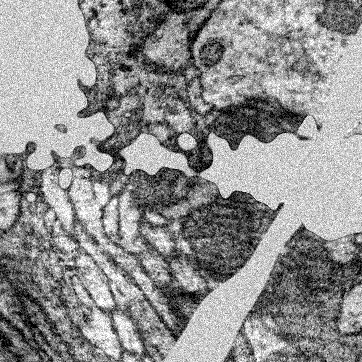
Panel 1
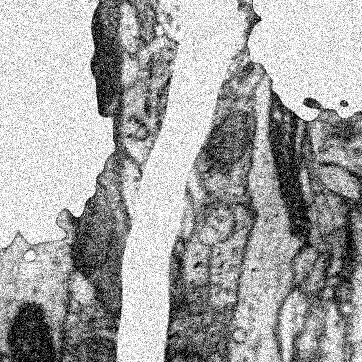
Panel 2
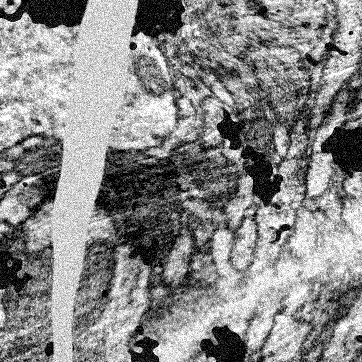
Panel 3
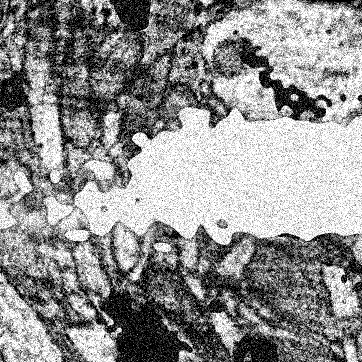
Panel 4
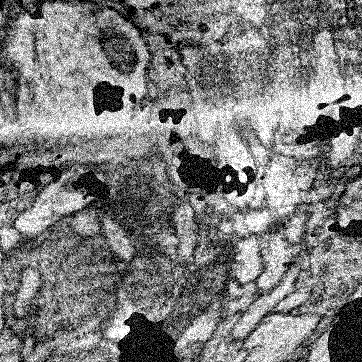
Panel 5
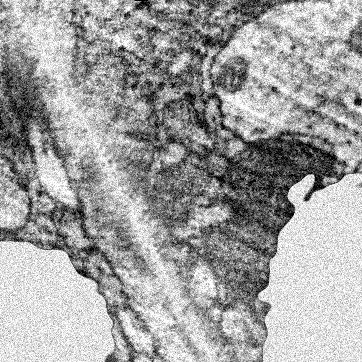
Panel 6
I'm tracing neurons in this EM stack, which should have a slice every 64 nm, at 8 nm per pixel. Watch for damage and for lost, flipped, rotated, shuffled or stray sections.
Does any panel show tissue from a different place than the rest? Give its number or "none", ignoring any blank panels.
2

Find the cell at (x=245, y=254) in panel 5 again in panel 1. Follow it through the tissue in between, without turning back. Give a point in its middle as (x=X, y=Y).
(x=110, y=220)

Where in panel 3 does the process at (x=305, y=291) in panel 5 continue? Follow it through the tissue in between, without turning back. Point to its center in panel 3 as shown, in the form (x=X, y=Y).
(x=297, y=296)

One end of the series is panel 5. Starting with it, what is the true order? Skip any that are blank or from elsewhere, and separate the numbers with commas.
5, 4, 3, 6, 1

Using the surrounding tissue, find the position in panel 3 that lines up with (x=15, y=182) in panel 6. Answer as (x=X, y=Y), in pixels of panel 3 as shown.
(x=351, y=190)

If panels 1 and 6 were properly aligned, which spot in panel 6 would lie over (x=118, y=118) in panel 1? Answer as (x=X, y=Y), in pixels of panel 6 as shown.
(x=125, y=136)

